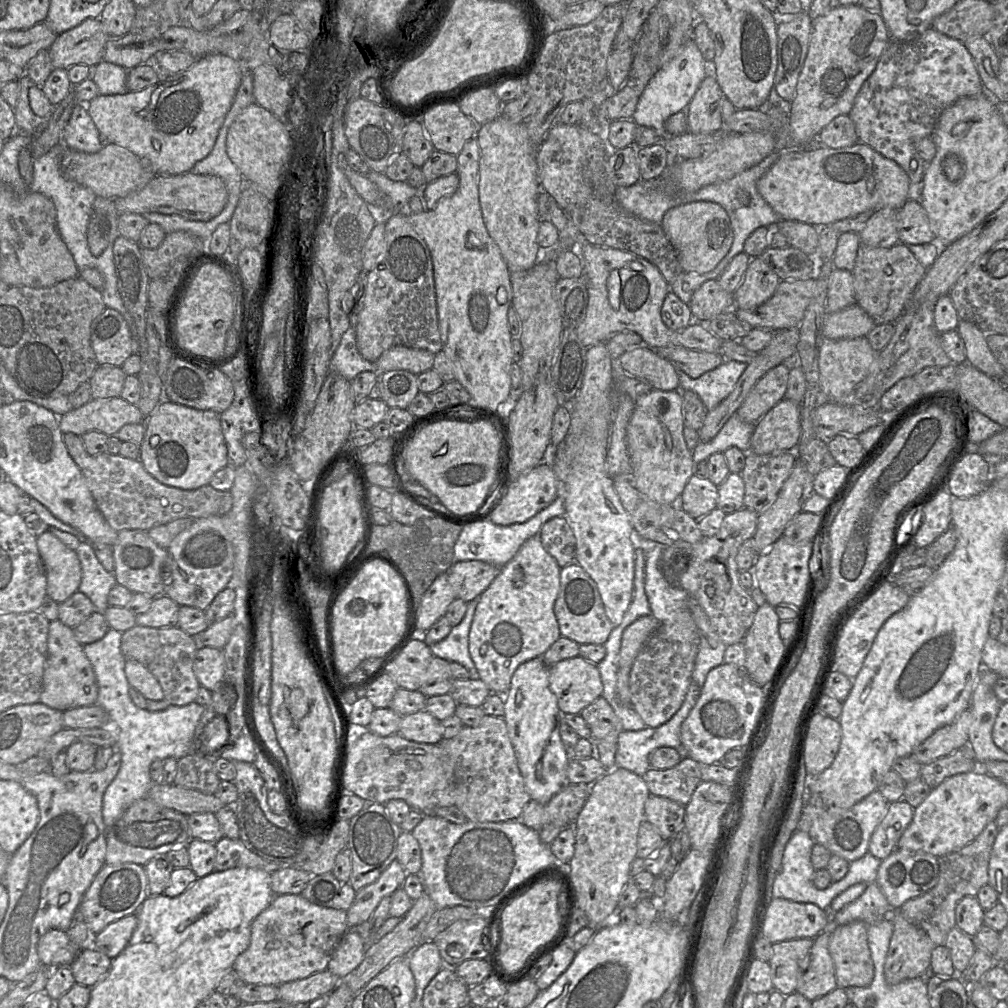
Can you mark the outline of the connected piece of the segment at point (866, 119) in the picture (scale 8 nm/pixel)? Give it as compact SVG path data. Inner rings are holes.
M930 27L908 42L890 40L875 70L856 96L849 116L854 122L859 142L899 164L910 179L909 199L920 201L927 163L917 153L915 141L931 138L941 113L947 107L961 98L976 96L982 92L984 88L977 67L964 43Z

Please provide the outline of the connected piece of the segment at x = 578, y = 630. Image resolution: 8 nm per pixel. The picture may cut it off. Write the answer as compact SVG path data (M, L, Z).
M576 562L569 563L560 570L560 589L554 603L554 613L560 634L579 645L588 643L604 645L613 629L596 583Z

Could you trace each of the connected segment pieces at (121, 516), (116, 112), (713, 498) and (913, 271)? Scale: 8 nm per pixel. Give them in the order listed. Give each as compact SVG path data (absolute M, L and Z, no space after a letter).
M74 433L63 434L67 450L80 468L97 508L116 531L143 530L187 518L199 519L210 516L224 516L233 506L230 491L219 491L211 485L184 490L164 485L157 481L144 468L140 460L132 460L121 455L103 452L90 455L81 436Z
M209 54L201 58L187 70L179 72L169 78L162 80L161 82L145 88L138 92L128 91L125 94L117 95L98 95L92 101L86 104L87 111L95 123L99 132L105 137L107 143L114 143L121 147L124 147L134 153L141 159L141 164L146 170L152 170L157 175L178 175L190 172L194 165L208 156L212 151L216 142L219 130L223 125L225 117L230 110L237 89L239 88L244 72L249 71L245 69L244 65L224 54Z
M692 475L679 498L679 506L694 519L717 508L718 486L707 478Z
M898 243L889 248L860 244L852 270L856 304L876 325L895 323L926 270L927 268L916 259L906 244Z

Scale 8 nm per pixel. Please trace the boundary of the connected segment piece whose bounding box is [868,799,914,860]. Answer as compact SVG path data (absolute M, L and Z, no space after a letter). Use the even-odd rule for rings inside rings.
M903 799L889 803L884 817L871 835L868 852L880 860L889 857L897 849L913 814L914 808Z

